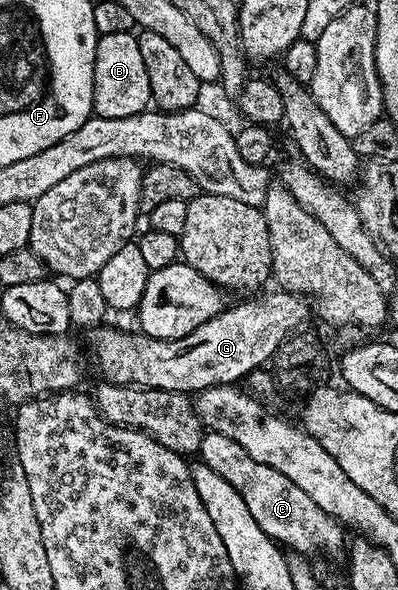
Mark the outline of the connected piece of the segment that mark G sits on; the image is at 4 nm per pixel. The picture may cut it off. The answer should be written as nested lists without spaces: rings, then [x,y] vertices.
[[[274,291],[244,299],[247,301],[236,308],[224,307],[192,333],[172,340],[149,337],[135,330],[126,332],[123,328],[93,328],[86,333],[85,352],[109,384],[138,385],[186,394],[198,394],[220,384],[235,386],[246,381],[251,373],[260,371],[266,365],[263,363],[266,360],[268,363],[279,347],[306,325],[303,323],[307,315],[312,315],[312,305],[298,292]]]

